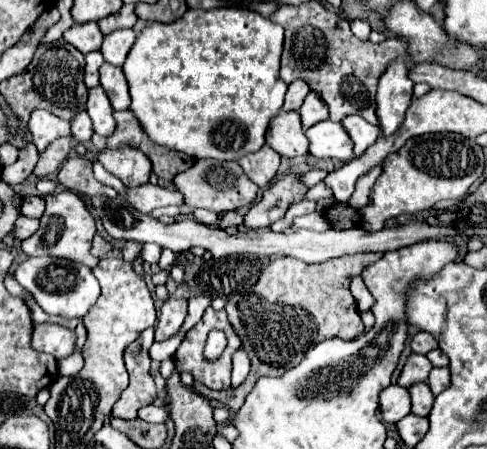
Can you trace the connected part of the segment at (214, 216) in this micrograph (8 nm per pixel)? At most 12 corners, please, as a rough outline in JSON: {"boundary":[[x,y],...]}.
{"boundary":[[194,209],[194,219],[216,225],[220,215],[206,209]]}

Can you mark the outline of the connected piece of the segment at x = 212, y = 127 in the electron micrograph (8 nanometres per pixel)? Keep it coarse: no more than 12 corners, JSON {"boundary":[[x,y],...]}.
{"boundary":[[150,23],[124,75],[146,135],[238,161],[280,113],[284,31]]}

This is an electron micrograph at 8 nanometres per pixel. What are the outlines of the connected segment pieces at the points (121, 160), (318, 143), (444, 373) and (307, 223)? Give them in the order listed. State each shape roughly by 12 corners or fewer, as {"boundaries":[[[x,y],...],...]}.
{"boundaries":[[[134,147],[104,149],[98,161],[130,189],[146,183],[150,159]],[[340,123],[306,131],[316,159],[350,161],[354,143]],[[448,367],[432,369],[428,377],[434,395],[450,385]],[[318,213],[294,219],[292,229],[328,231],[330,223]]]}

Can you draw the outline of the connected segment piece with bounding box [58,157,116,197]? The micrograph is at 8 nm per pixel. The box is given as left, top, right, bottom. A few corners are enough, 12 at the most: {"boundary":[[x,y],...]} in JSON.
{"boundary":[[70,157],[58,181],[70,191],[116,197],[92,177],[92,161]]}

